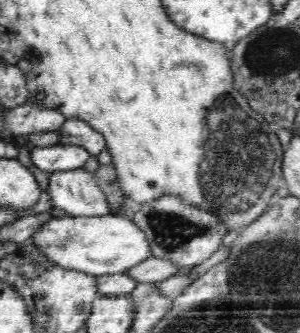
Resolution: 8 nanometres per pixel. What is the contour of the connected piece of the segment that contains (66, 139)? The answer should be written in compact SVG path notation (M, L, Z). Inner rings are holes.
M68 118L61 130L62 138L59 143L83 145L91 155L98 156L106 148L106 138L102 132L93 128L85 120Z

